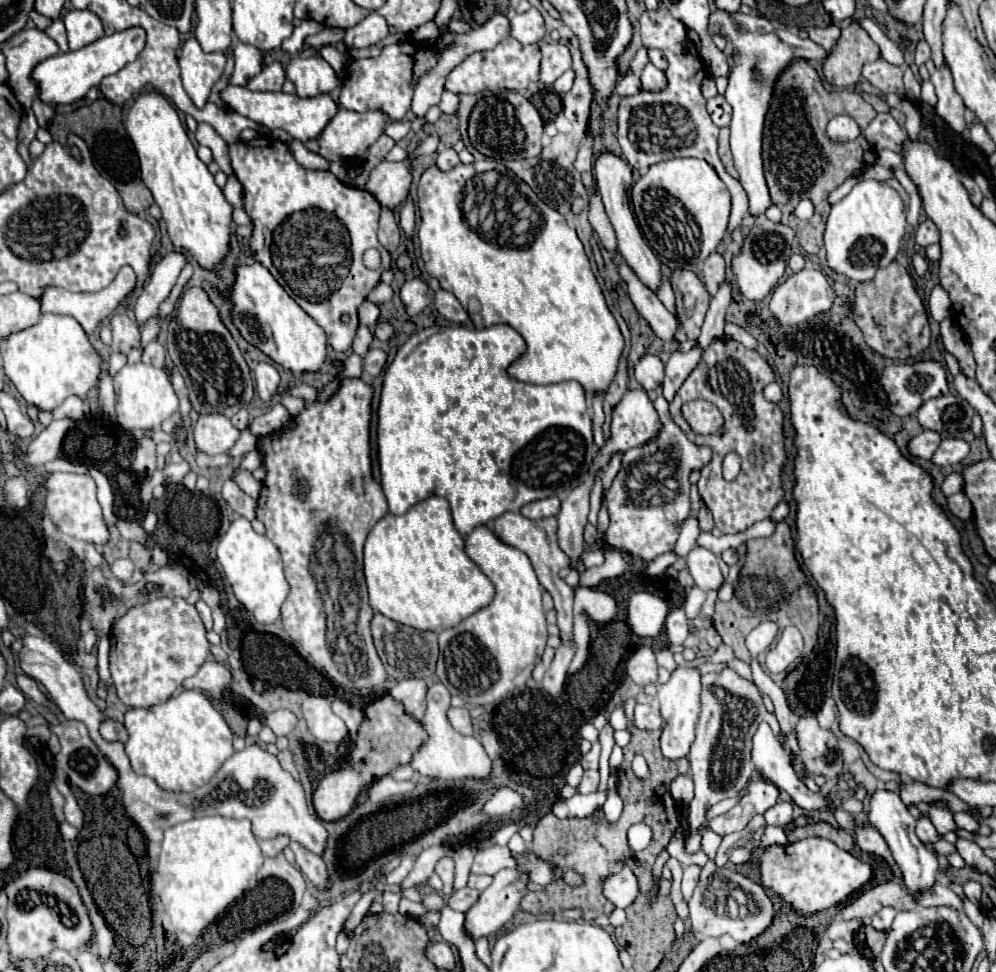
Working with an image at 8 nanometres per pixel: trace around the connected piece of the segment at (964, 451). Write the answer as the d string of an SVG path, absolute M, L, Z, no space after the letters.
M942 439L940 447L932 455L932 463L940 465L940 467L954 465L954 463L960 463L968 455L968 451L970 451L970 447L962 439Z

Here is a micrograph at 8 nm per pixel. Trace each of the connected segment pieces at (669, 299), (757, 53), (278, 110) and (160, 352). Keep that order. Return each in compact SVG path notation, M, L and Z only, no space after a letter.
M662 275L662 281L660 281L660 289L656 289L656 297L664 303L664 307L668 311L674 313L674 293L672 293L672 287L668 283L668 277Z
M716 9L708 21L710 35L722 35L732 45L732 63L728 75L728 89L724 93L726 101L732 107L730 123L730 151L734 157L734 167L740 175L740 183L748 195L748 215L760 217L772 205L768 187L764 181L762 167L762 135L766 113L772 103L772 89L776 87L776 77L788 69L788 65L800 57L808 63L824 61L828 51L810 39L800 39L796 33L786 27L778 27L762 15L744 15L744 13L726 13Z
M228 85L224 91L220 91L220 99L224 101L224 105L252 121L258 121L262 125L266 125L268 129L284 129L290 137L300 139L300 141L308 141L320 135L320 131L326 127L326 123L334 117L336 113L336 103L332 101L330 95L316 95L316 97L296 97L288 95L288 93L262 93L262 91L250 91L248 87L240 87L240 85Z
M158 339L150 341L142 349L142 363L150 363L154 367L164 367L164 357L166 357L166 349L162 347L162 343Z

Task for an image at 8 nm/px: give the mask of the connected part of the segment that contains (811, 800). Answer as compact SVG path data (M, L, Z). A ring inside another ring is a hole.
M760 723L752 737L752 761L754 761L756 769L762 773L762 777L766 777L768 781L772 781L780 789L784 789L798 807L834 811L834 805L826 797L812 793L798 779L796 771L790 765L788 753L782 749L778 739L772 735L768 723Z

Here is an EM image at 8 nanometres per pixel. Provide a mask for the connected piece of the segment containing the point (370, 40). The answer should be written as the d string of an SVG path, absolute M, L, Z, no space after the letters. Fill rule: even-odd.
M370 13L364 21L358 25L346 29L344 33L344 45L346 47L370 47L378 41L382 41L388 35L388 23L378 13Z

